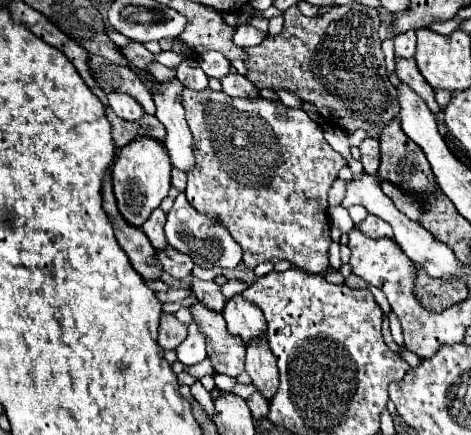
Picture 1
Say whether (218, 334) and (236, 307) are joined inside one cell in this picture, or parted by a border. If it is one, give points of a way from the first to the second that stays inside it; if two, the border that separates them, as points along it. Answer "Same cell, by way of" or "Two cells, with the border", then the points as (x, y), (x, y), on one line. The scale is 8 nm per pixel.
Two cells, with the border (222, 313), (227, 328), (229, 329), (229, 332), (233, 336), (238, 336), (241, 339), (241, 342), (246, 347)

